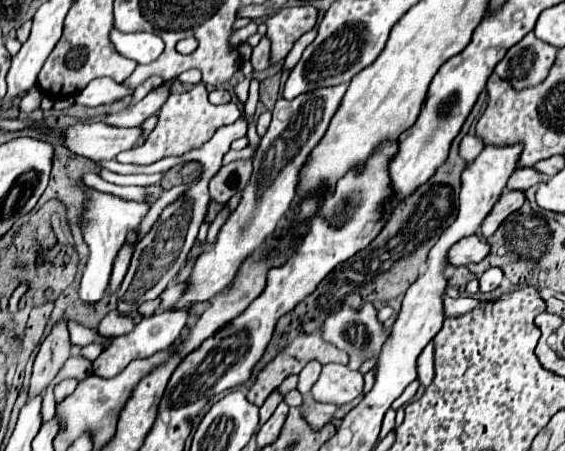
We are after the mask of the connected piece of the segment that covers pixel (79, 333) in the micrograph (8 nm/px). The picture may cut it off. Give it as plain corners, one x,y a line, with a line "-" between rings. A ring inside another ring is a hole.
76,319
68,321
68,329
70,329
70,341
72,341
72,345
76,345
76,347
90,345
92,341
100,341
100,343
108,343
108,345
110,345
110,339
100,337
94,329
84,327
84,325
78,323
-
74,323
76,323
76,325
74,325
-
92,337
94,337
94,339
92,339

